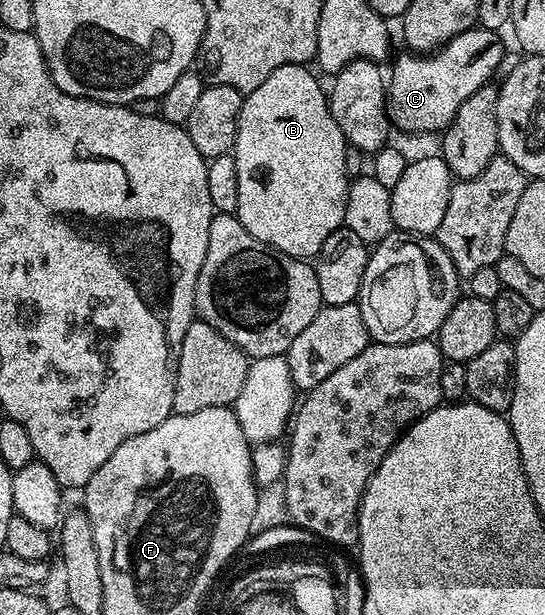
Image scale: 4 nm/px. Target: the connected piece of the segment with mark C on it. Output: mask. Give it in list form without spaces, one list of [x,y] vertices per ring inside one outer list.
[[[473,27],[465,30],[461,34],[457,34],[457,38],[453,38],[448,44],[444,44],[442,48],[435,49],[430,54],[406,54],[395,65],[392,66],[391,72],[389,68],[389,115],[391,123],[396,129],[399,128],[403,132],[435,132],[442,133],[443,129],[449,126],[449,122],[453,122],[453,114],[457,114],[457,110],[461,110],[461,104],[469,98],[469,94],[473,94],[482,86],[492,79],[491,75],[499,68],[499,63],[503,60],[503,44],[499,41],[501,38],[499,32],[490,32],[488,28]]]

